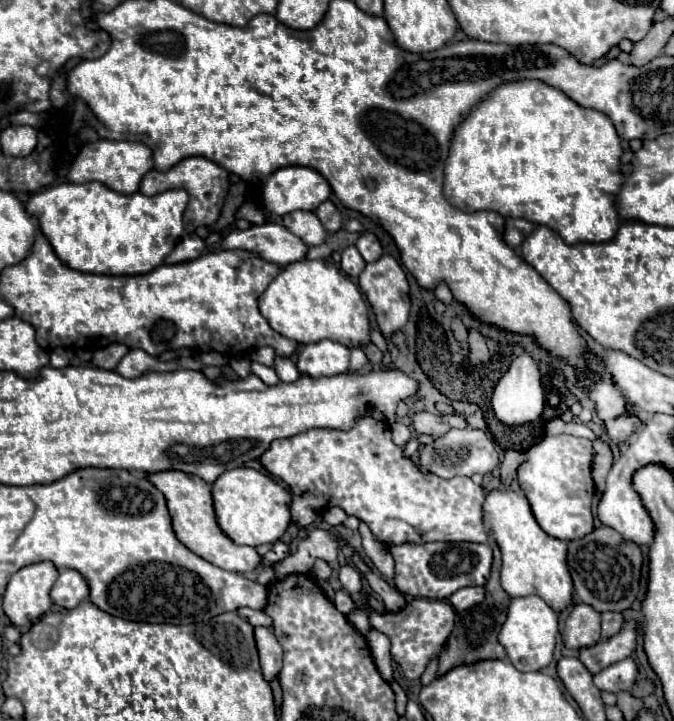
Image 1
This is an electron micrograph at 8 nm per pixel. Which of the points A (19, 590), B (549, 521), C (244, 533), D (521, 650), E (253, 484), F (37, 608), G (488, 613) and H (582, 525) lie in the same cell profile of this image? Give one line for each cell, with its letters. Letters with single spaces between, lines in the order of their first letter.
A F
B H
C E
D
G

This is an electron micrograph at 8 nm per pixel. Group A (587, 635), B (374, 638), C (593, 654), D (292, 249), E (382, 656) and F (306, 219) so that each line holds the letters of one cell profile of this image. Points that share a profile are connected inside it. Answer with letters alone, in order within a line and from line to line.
A
B E
C
D
F

